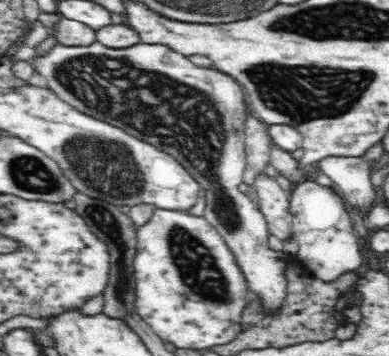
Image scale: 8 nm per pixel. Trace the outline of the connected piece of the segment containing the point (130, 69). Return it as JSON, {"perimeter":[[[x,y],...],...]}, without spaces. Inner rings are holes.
{"perimeter":[[[97,42],[84,46],[55,44],[46,55],[41,55],[41,57],[35,56],[31,61],[34,68],[37,68],[37,72],[47,80],[49,89],[53,90],[63,101],[68,102],[69,105],[73,105],[77,111],[89,114],[91,117],[96,117],[99,121],[105,121],[105,123],[109,123],[109,125],[117,125],[119,129],[125,129],[129,135],[133,135],[133,137],[137,137],[137,139],[141,139],[141,141],[147,141],[147,143],[155,145],[157,149],[165,151],[165,153],[175,157],[177,162],[181,163],[181,166],[200,183],[200,186],[206,192],[206,209],[203,216],[215,228],[215,231],[221,236],[222,241],[225,241],[226,248],[231,252],[231,255],[235,257],[235,265],[237,265],[237,268],[241,271],[241,276],[245,287],[247,287],[247,291],[249,291],[250,299],[253,299],[251,303],[257,303],[258,311],[265,317],[271,317],[273,313],[276,313],[277,309],[279,309],[281,305],[283,305],[283,301],[285,301],[288,287],[286,277],[286,270],[288,269],[287,261],[291,256],[284,251],[276,252],[269,248],[267,240],[270,233],[268,232],[264,215],[259,211],[258,205],[253,198],[239,191],[243,169],[245,169],[245,119],[247,119],[249,115],[248,101],[247,98],[245,98],[243,86],[229,74],[215,70],[213,67],[202,68],[193,65],[188,57],[171,51],[166,45],[153,45],[152,43],[147,44],[144,42],[126,46],[123,49],[111,49]],[[163,93],[171,99],[169,105],[163,103]]]}

